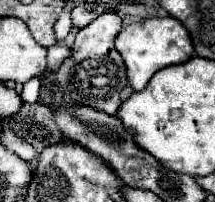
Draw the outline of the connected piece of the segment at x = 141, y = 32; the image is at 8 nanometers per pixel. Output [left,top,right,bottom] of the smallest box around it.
[116,17,194,91]

